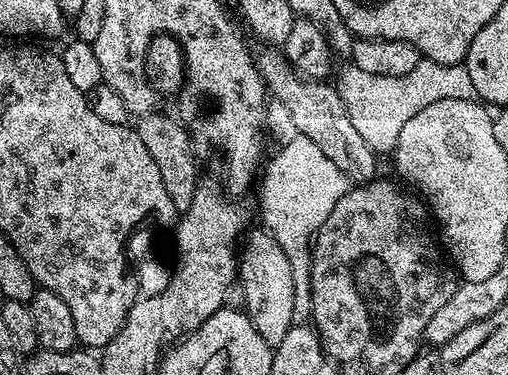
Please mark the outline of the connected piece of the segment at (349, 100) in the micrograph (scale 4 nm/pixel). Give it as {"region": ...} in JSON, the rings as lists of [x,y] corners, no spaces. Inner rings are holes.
{"region":[[[419,59],[408,75],[371,75],[350,63],[336,80],[336,88],[361,138],[375,150],[383,149],[386,155],[393,154],[404,123],[408,123],[412,115],[424,111],[424,107],[440,103],[440,99],[479,100],[476,87],[472,87],[472,79],[468,79],[465,64],[445,65],[425,59]]]}

